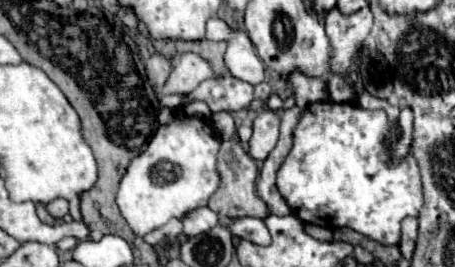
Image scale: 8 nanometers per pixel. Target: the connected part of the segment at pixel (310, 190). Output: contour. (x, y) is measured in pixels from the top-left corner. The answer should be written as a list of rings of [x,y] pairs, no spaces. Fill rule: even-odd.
[[[317,101],[303,111],[293,131],[293,149],[277,173],[277,189],[291,211],[305,223],[327,229],[349,227],[381,245],[399,245],[401,221],[405,217],[419,217],[421,213],[423,187],[413,153],[407,153],[397,165],[391,163],[391,153],[397,143],[399,125],[397,121],[391,121],[385,111],[369,111],[357,103]]]

